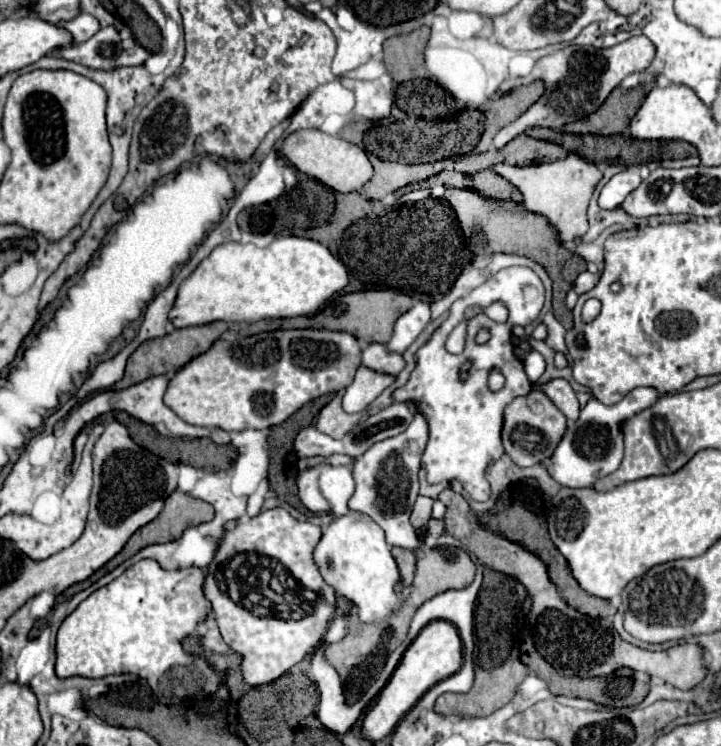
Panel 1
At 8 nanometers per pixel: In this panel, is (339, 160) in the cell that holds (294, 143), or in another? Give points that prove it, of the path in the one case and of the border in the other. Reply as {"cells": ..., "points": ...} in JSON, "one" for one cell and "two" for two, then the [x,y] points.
{"cells":"one","points":[[317,149]]}

